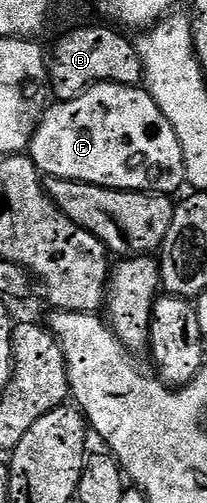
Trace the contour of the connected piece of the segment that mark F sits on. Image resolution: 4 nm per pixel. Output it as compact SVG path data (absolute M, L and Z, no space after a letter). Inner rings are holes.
M102 81L99 85L90 85L80 95L76 95L76 99L68 99L67 101L54 101L50 106L43 108L42 118L34 132L34 138L30 141L28 156L34 162L38 172L46 177L59 177L60 179L68 179L69 181L79 181L80 183L88 183L89 185L99 185L100 187L108 187L109 189L127 189L133 193L160 193L163 195L174 195L178 188L186 185L186 172L184 171L184 155L180 151L180 139L176 139L176 131L172 131L172 123L168 123L168 119L164 119L164 115L160 111L160 107L156 107L156 103L146 92L145 88L137 85L117 85L116 83L108 83Z

